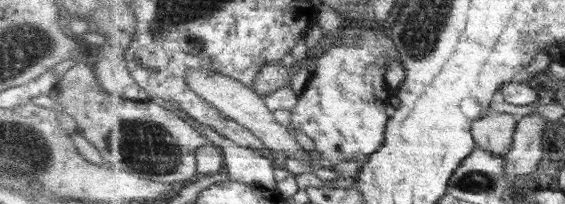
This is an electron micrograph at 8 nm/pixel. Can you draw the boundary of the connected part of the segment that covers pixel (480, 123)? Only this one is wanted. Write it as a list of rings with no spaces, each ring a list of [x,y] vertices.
[[[501,112],[497,116],[486,115],[472,125],[477,146],[492,152],[496,156],[504,156],[513,146],[513,134],[519,120],[509,112]]]

